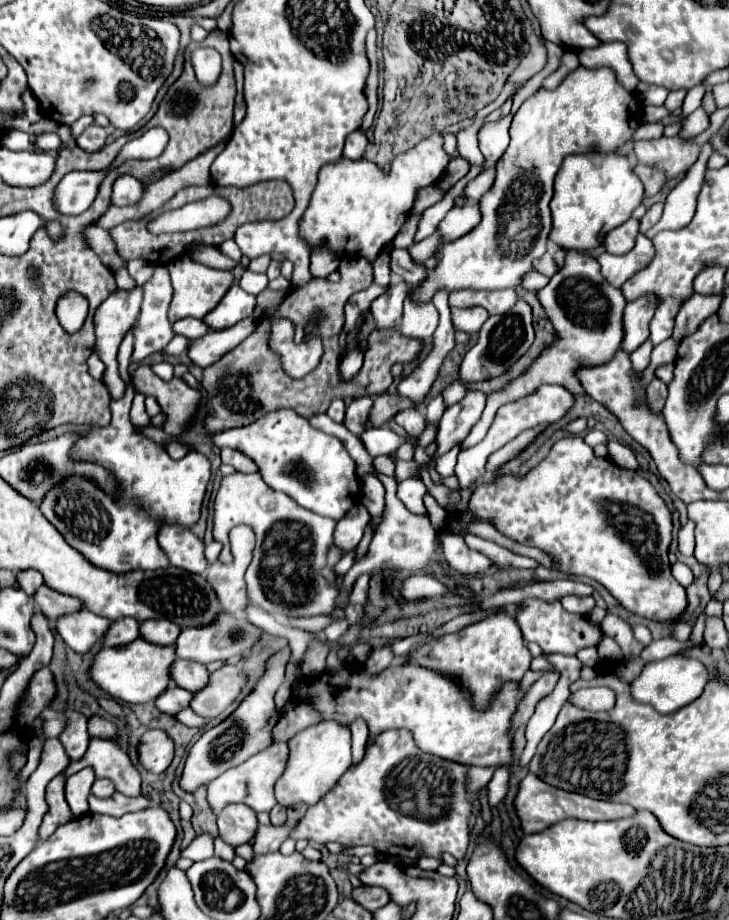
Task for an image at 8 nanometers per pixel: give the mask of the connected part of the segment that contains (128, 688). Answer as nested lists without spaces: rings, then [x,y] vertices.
[[[137,638],[125,646],[99,650],[93,658],[89,674],[95,686],[101,688],[109,698],[123,700],[129,704],[143,704],[143,702],[153,702],[167,686],[171,686],[167,672],[173,660],[175,660],[173,646],[155,646]]]

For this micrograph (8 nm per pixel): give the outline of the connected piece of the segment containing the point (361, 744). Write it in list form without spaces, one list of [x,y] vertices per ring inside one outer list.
[[[355,720],[351,724],[351,734],[353,734],[353,764],[359,764],[363,760],[365,752],[365,742],[367,742],[367,726],[363,720]]]

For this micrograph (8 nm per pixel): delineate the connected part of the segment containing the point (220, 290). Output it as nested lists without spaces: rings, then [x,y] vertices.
[[[187,254],[173,260],[173,264],[169,264],[169,270],[171,270],[171,284],[173,284],[173,300],[169,306],[169,320],[171,322],[177,322],[187,316],[203,318],[207,312],[211,312],[219,304],[219,300],[225,296],[225,292],[233,284],[231,272],[209,268],[199,262],[193,262]]]

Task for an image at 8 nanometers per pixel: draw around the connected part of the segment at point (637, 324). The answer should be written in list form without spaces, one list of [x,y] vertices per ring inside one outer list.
[[[641,296],[625,308],[625,352],[633,352],[649,338],[649,324],[655,316],[659,300],[655,296]]]

